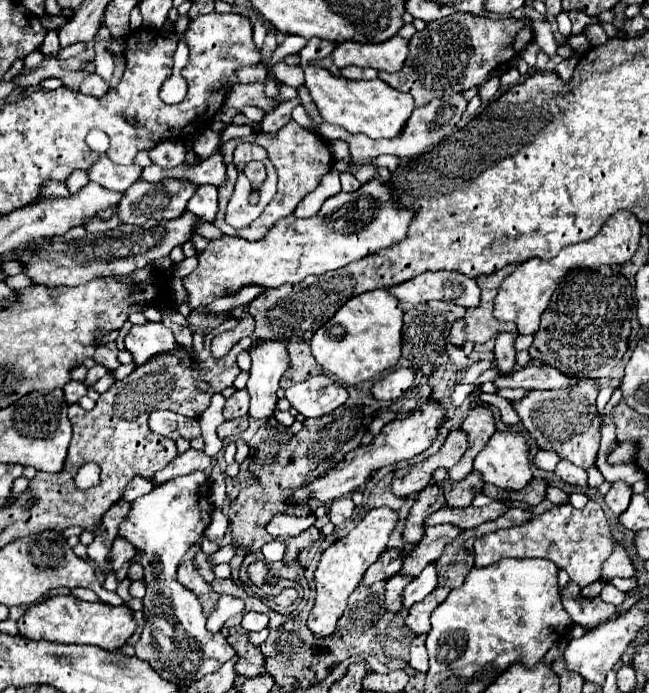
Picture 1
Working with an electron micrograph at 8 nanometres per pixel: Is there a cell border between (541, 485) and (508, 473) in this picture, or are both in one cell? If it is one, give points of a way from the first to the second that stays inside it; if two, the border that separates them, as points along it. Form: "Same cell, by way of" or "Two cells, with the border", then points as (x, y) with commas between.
Two cells, with the border (486, 485), (495, 485), (497, 486), (497, 488), (503, 490), (519, 491), (525, 488), (525, 486), (527, 486), (527, 484), (534, 477)

